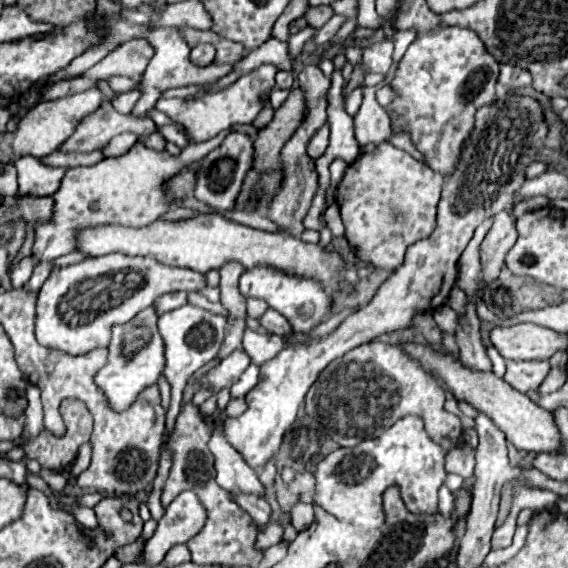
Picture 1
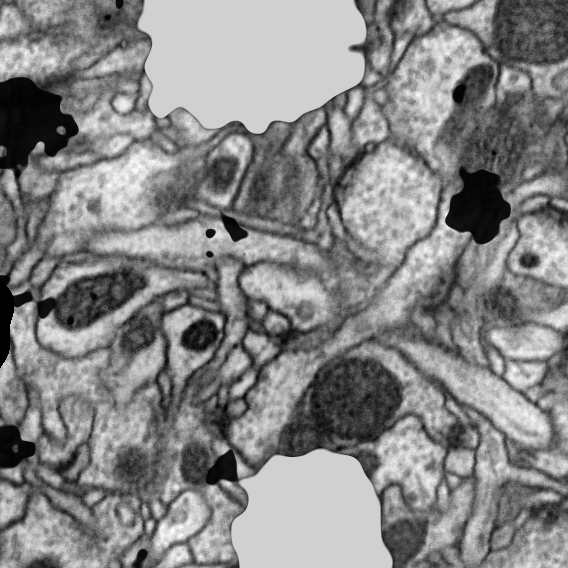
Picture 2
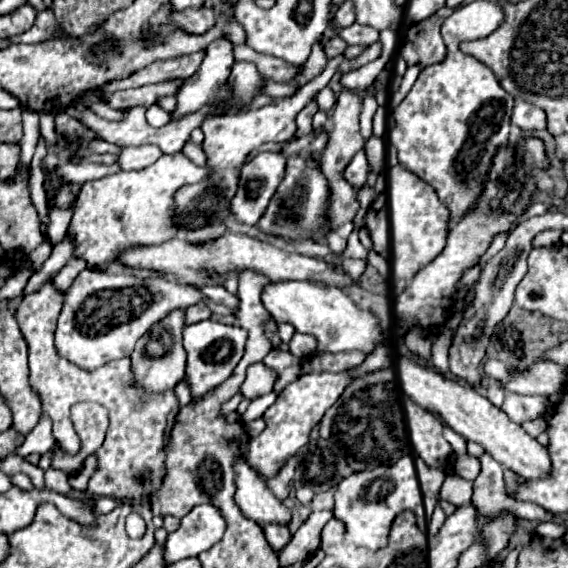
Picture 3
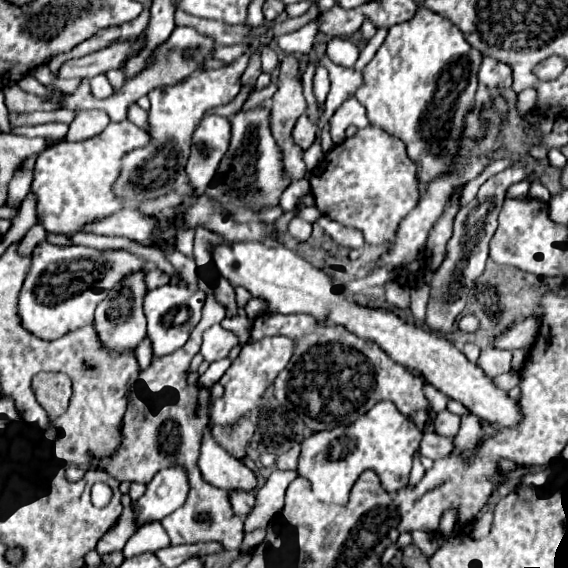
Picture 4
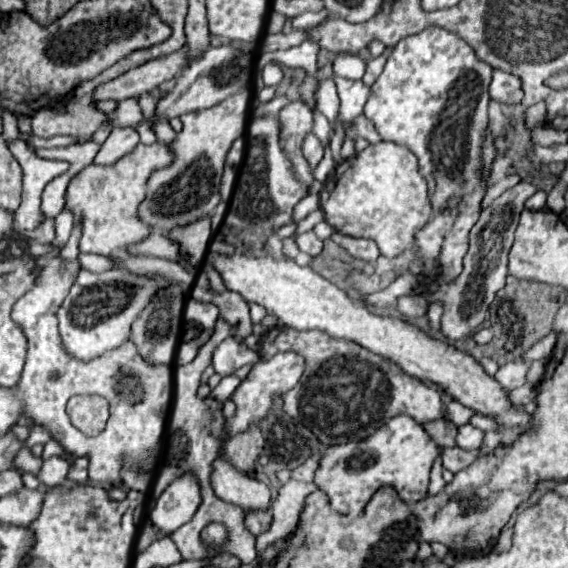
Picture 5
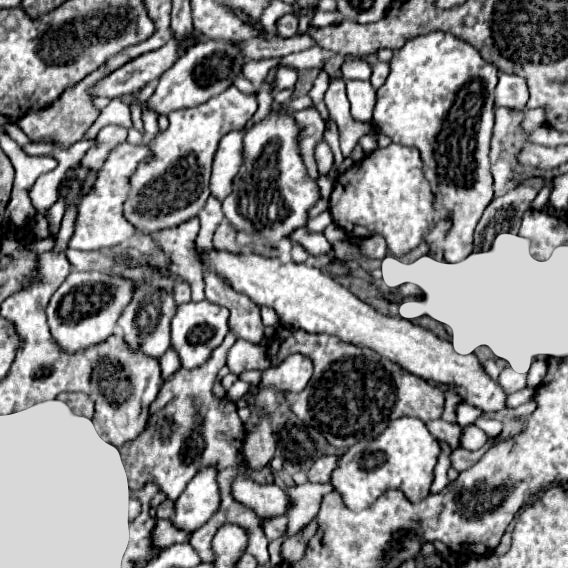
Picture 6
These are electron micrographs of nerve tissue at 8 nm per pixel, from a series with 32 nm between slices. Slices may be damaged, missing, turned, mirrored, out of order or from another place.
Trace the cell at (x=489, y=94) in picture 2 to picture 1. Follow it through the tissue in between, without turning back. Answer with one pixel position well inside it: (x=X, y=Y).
(x=445, y=76)

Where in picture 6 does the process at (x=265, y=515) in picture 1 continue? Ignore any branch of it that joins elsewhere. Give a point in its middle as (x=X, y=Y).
(x=278, y=528)

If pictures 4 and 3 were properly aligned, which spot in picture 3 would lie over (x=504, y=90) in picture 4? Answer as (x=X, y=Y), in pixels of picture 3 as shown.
(x=538, y=137)

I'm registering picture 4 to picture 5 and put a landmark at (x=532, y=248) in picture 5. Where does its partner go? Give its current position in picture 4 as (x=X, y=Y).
(x=514, y=236)

